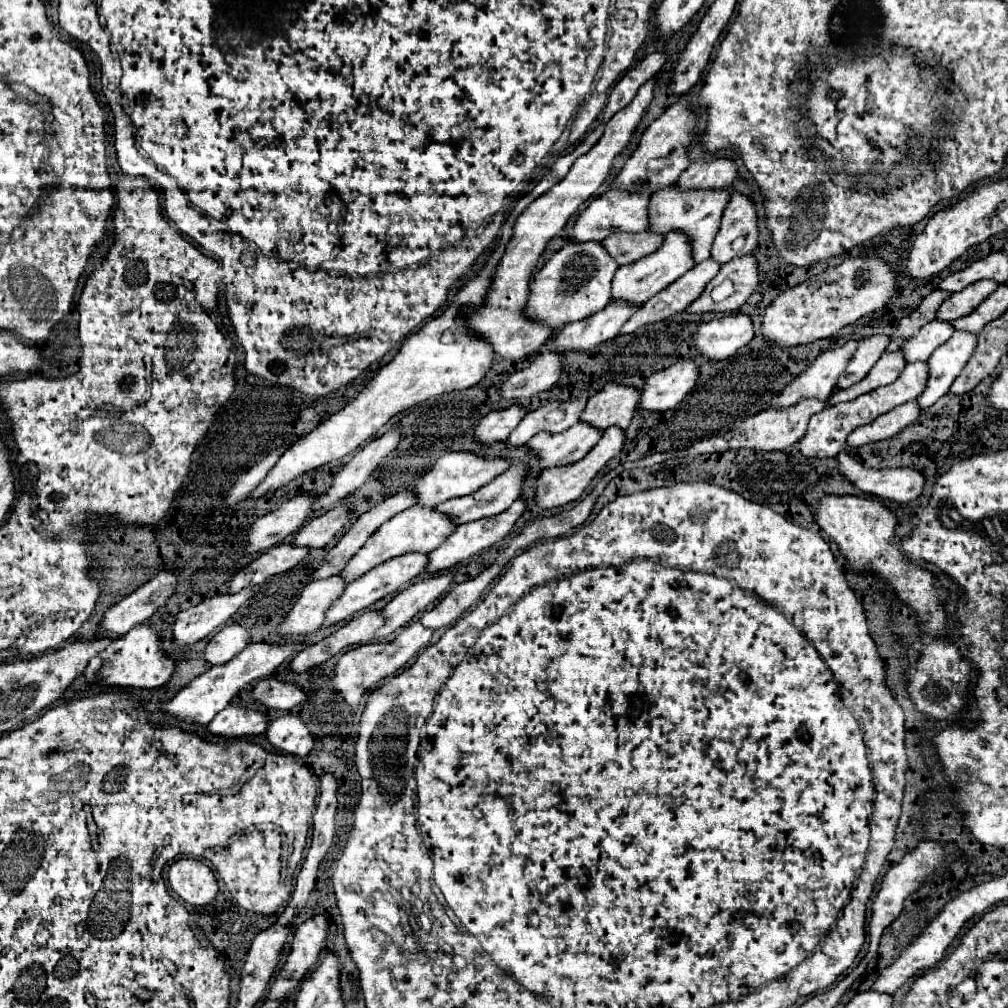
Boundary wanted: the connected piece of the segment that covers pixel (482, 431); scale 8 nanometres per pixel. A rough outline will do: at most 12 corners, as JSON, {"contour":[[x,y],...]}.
{"contour":[[511,405],[491,411],[475,431],[481,443],[505,441],[527,415]]}

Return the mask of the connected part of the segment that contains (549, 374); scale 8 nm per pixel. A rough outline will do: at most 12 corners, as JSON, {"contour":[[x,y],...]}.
{"contour":[[547,351],[515,371],[503,385],[505,399],[527,399],[551,389],[565,355]]}

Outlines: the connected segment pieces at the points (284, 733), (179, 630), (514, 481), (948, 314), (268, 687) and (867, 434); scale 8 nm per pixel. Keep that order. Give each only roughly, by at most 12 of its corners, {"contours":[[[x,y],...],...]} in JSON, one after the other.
{"contours":[[[283,715],[267,727],[281,753],[309,755],[315,745],[305,723]],[[253,587],[215,595],[181,611],[177,645],[209,637],[251,597]],[[515,463],[475,493],[437,509],[467,523],[505,511],[529,465]],[[979,281],[953,293],[935,319],[953,321],[969,315],[999,285]],[[269,677],[253,697],[271,709],[289,711],[307,699],[293,683]],[[907,401],[873,423],[855,429],[847,447],[883,441],[921,415],[917,401]]]}

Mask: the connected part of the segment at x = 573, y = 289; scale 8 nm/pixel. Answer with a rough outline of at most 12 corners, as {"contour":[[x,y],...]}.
{"contour":[[567,243],[535,273],[527,315],[557,327],[611,301],[619,265]]}

